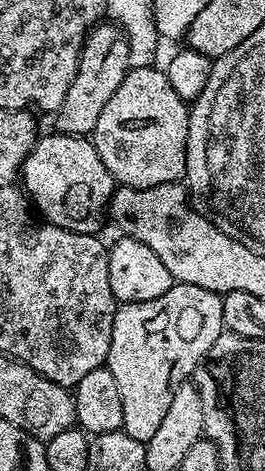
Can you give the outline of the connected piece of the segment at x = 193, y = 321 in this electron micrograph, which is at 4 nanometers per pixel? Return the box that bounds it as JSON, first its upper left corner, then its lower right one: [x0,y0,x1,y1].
[105,283,224,443]

